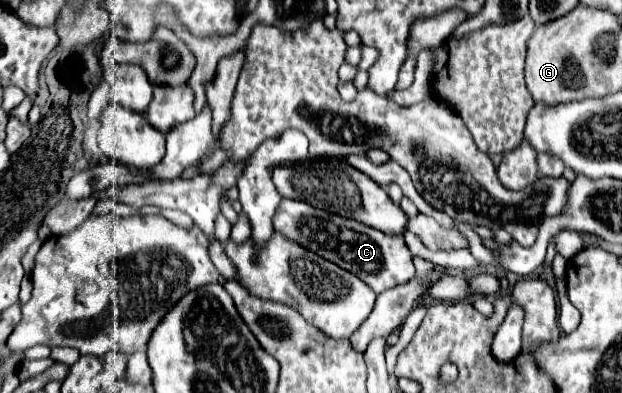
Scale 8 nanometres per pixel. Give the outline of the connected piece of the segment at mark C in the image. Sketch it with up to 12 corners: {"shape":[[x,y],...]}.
{"shape":[[283,200],[273,218],[375,294],[415,266],[401,234]]}

